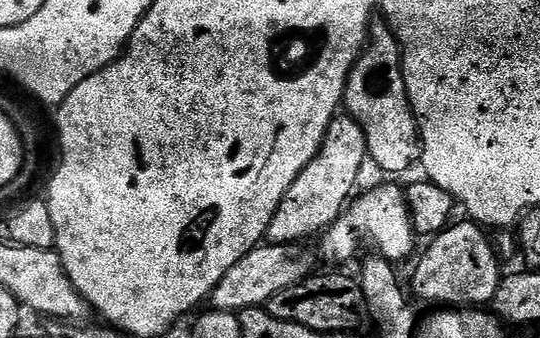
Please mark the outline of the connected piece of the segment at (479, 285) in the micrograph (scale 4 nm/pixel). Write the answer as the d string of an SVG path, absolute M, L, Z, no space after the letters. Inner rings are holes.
M472 219L458 220L450 224L449 228L438 233L428 242L425 254L416 258L417 266L413 269L413 293L421 301L433 305L429 307L485 307L497 298L497 292L501 286L503 270L501 270L502 258L498 250L489 242L489 237L484 228Z

